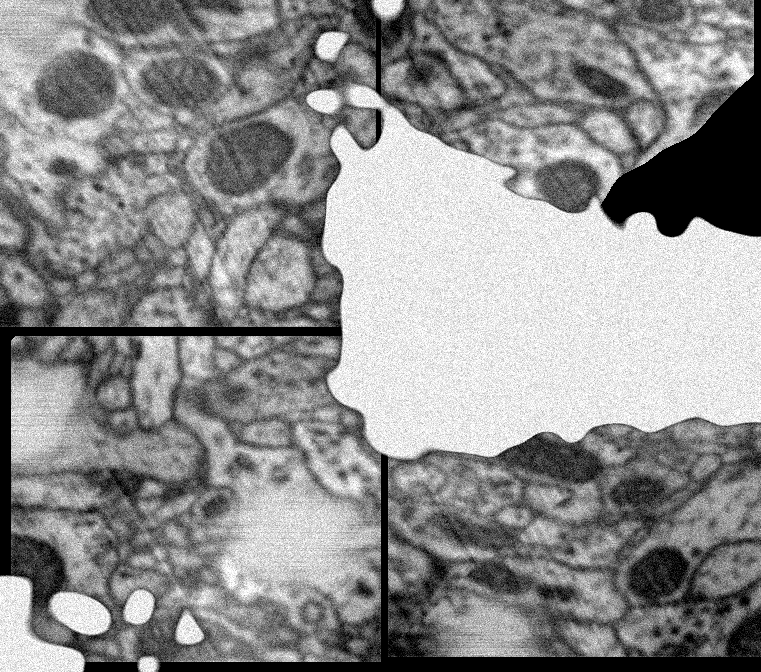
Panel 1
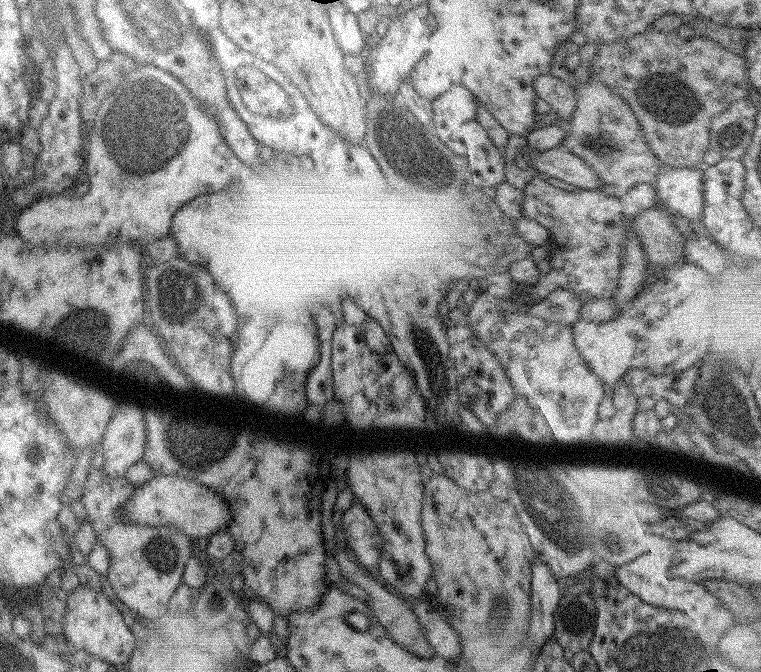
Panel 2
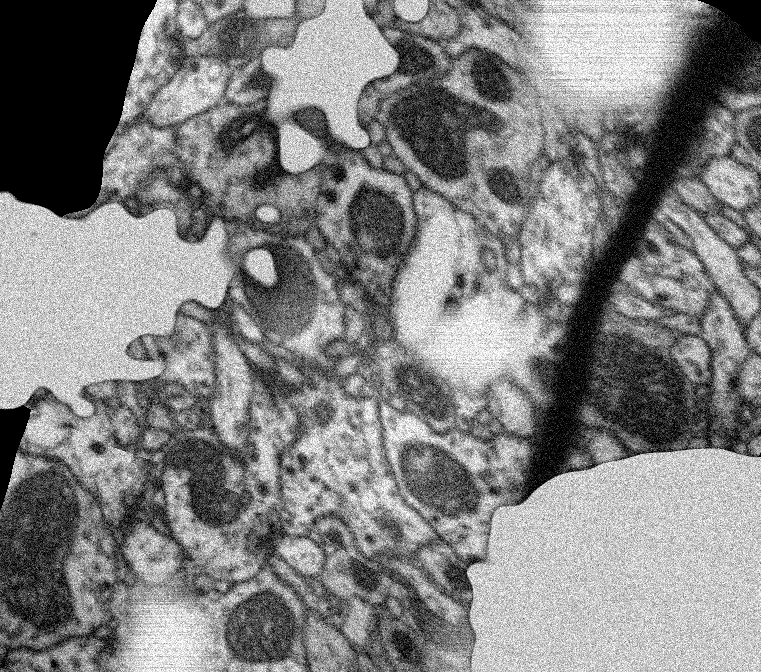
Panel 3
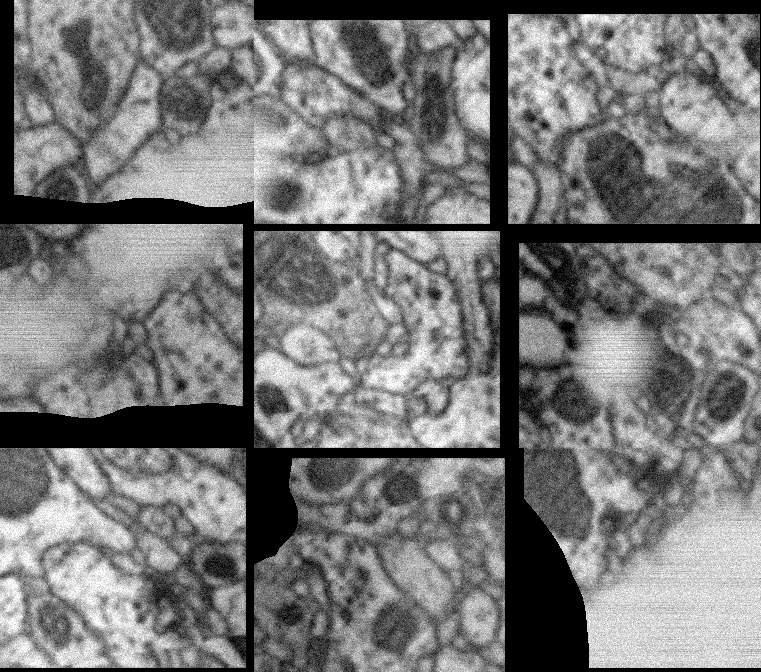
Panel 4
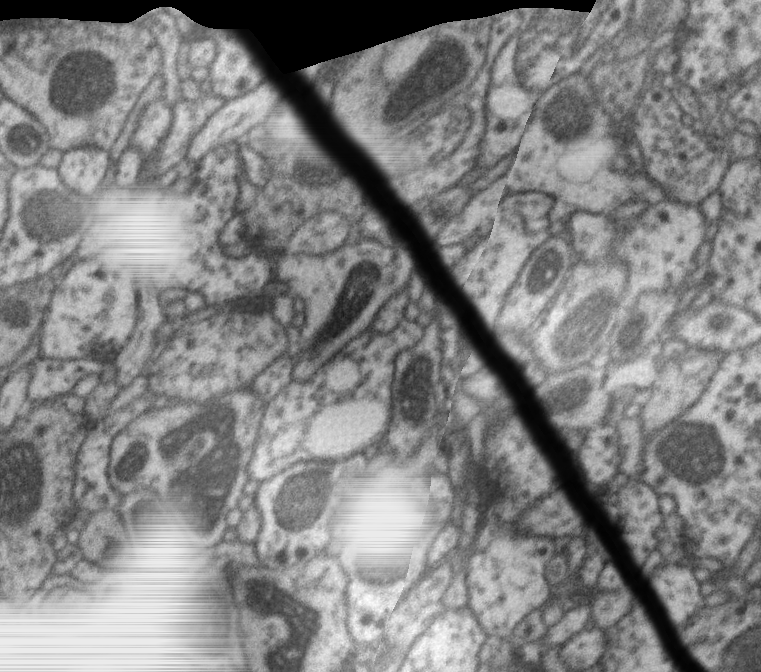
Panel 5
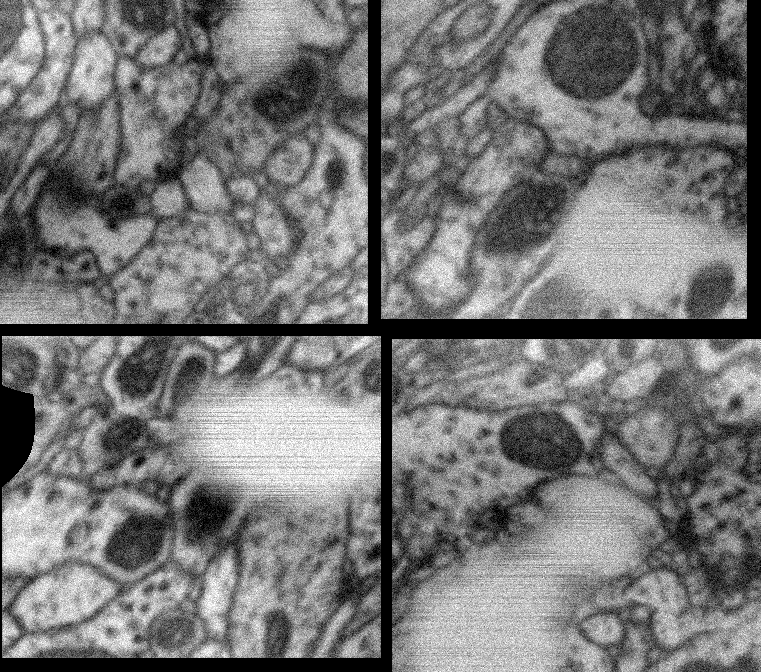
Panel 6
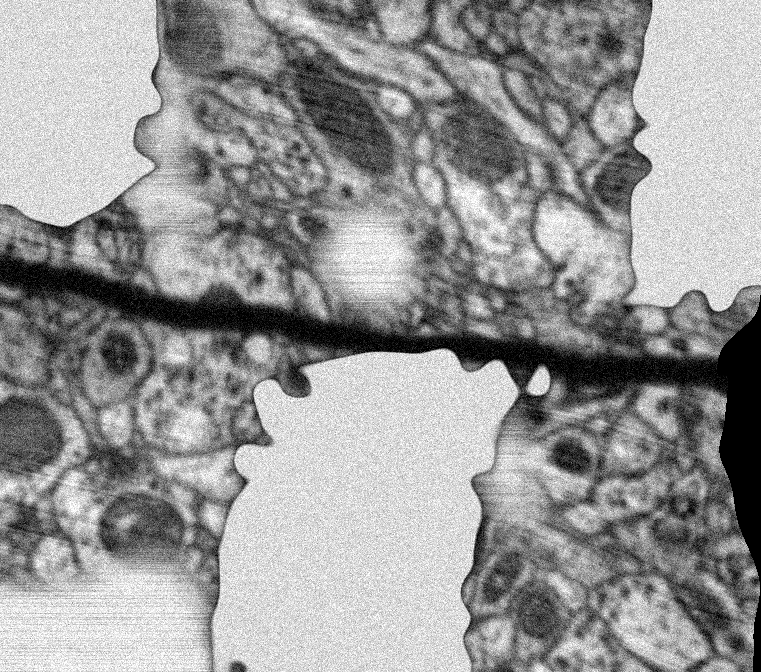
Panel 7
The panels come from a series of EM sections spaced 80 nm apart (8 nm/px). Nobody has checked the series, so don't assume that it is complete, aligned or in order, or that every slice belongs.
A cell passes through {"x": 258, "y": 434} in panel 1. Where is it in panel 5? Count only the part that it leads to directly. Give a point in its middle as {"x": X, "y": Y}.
{"x": 323, "y": 234}

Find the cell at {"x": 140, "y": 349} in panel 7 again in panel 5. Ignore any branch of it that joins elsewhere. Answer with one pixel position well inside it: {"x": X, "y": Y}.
{"x": 573, "y": 398}

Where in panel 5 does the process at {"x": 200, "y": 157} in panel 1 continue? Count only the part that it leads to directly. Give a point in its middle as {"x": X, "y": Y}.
{"x": 526, "y": 462}

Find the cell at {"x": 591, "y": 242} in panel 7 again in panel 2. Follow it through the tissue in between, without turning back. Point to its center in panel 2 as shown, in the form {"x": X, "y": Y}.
{"x": 669, "y": 321}

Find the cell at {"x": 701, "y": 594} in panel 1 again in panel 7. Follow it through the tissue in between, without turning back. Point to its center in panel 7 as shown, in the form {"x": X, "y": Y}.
{"x": 644, "y": 616}

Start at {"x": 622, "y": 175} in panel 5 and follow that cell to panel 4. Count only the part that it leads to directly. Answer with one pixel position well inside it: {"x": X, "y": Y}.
{"x": 18, "y": 504}

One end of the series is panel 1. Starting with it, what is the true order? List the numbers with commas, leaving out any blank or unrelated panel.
1, 6, 2, 4, 5, 3, 7

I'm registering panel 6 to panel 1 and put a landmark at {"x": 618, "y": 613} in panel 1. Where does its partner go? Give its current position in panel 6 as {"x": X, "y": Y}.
{"x": 191, "y": 547}

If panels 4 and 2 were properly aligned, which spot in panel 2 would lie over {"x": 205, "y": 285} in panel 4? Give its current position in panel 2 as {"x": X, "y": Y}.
{"x": 367, "y": 584}

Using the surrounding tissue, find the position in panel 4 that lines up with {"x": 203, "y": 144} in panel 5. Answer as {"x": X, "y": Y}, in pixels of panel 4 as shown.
{"x": 413, "y": 244}

